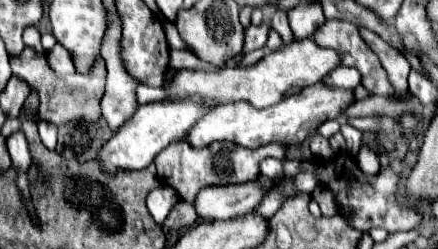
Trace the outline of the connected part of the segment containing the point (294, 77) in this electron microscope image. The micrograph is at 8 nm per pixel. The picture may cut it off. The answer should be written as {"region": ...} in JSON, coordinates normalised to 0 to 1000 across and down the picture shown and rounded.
{"region":[[[715,157],[692,165],[664,165],[632,205],[605,221],[591,253],[573,269],[532,269],[532,277],[505,277],[505,285],[468,285],[468,277],[413,277],[400,293],[395,333],[381,349],[381,390],[418,390],[450,373],[463,398],[491,398],[500,414],[546,406],[564,398],[582,430],[610,430],[623,422],[669,373],[683,373],[687,357],[737,325],[756,277],[774,269],[774,213],[765,197],[737,197],[719,181]]]}

